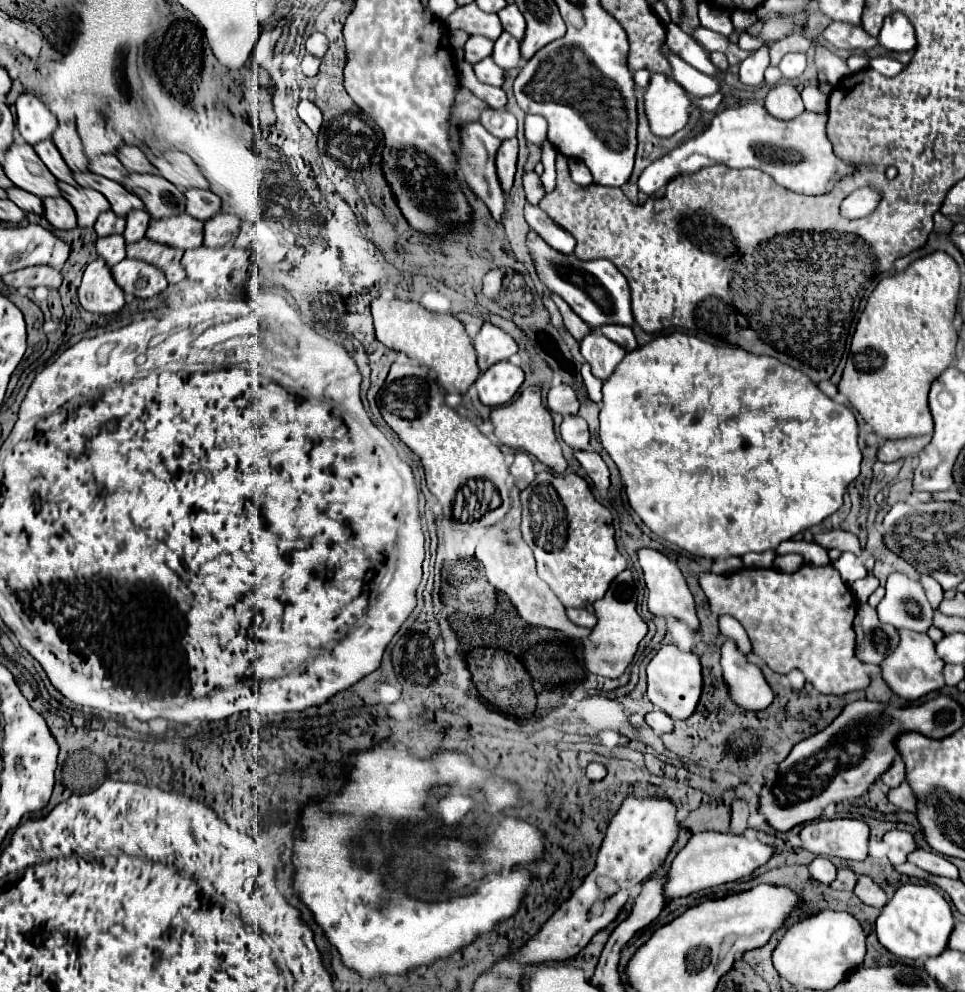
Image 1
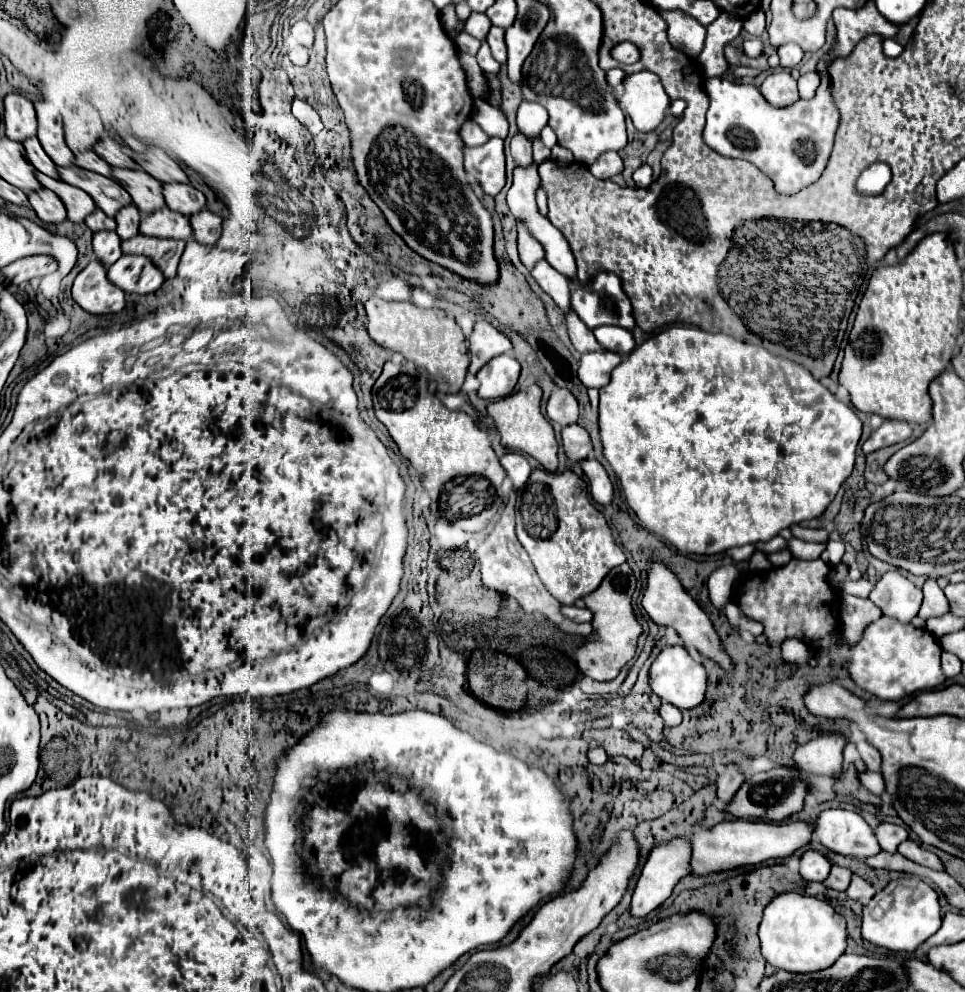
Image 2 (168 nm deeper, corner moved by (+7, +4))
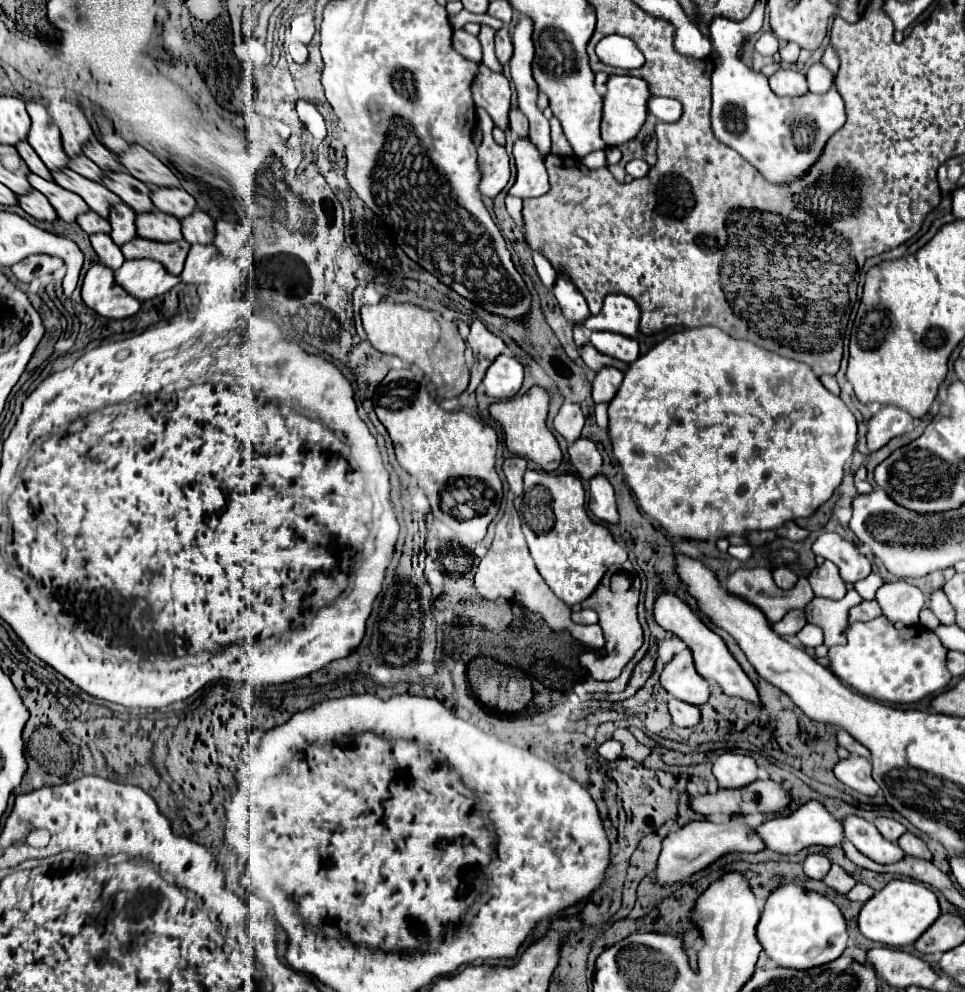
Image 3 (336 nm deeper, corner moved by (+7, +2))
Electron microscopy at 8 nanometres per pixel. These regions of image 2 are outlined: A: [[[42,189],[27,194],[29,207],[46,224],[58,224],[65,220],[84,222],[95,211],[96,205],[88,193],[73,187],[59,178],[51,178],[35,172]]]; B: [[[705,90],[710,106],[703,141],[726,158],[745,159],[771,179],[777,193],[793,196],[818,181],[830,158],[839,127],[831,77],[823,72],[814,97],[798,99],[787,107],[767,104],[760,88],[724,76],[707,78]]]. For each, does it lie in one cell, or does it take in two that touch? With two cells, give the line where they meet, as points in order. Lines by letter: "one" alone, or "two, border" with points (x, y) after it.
A: two, border (42, 188), (48, 188), (57, 196), (65, 209), (67, 219)
B: one

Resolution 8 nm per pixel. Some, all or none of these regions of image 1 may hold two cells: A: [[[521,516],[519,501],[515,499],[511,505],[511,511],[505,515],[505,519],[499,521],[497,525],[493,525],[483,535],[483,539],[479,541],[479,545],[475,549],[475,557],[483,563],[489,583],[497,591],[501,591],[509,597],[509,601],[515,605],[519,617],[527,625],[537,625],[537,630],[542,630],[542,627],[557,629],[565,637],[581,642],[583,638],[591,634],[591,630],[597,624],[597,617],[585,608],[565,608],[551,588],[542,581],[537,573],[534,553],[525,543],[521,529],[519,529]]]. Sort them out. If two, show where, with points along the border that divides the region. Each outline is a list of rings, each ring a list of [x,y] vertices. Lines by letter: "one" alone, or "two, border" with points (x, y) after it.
A: two, border (566, 608), (565, 613), (568, 618), (579, 626), (587, 627), (590, 630)

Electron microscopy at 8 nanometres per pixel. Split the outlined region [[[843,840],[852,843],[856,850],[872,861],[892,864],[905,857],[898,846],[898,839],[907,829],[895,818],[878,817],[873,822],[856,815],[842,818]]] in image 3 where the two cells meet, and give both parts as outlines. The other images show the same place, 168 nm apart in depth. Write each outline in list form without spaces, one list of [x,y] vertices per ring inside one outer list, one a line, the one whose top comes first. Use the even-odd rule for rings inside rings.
[[[856,815],[842,818],[843,840],[852,843],[856,850],[872,861],[880,864],[892,864],[905,857],[897,842],[883,839],[873,822]]]
[[[878,817],[873,820],[873,824],[879,831],[880,835],[882,835],[883,839],[890,842],[897,842],[899,837],[907,831],[906,827],[893,817]]]

